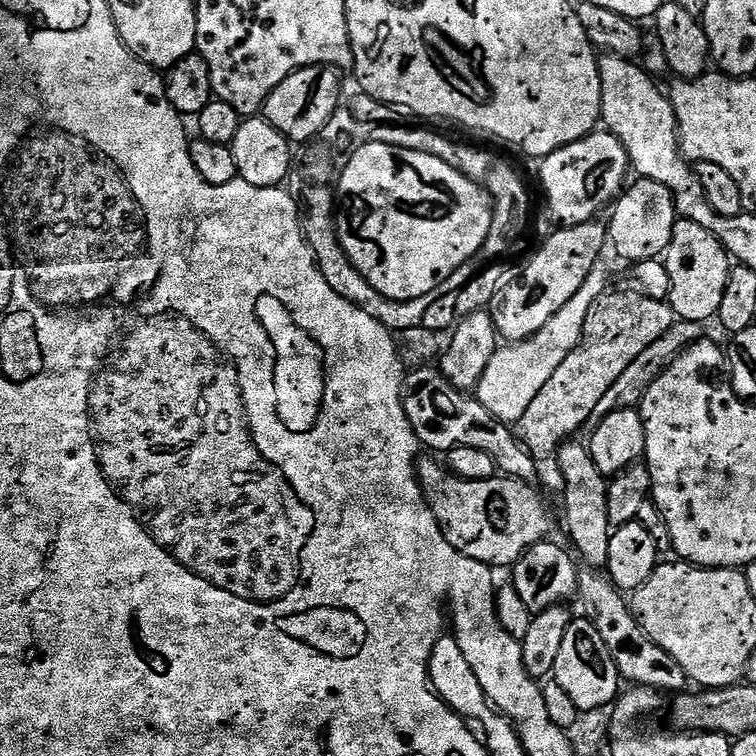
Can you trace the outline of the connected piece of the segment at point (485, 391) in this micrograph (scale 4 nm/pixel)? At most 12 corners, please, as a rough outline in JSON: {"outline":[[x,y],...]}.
{"outline":[[603,263],[528,340],[497,347],[476,389],[519,421],[610,288]]}

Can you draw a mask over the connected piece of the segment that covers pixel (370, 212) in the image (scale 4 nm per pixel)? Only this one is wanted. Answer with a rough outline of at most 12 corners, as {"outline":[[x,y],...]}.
{"outline":[[369,142],[340,175],[340,248],[378,294],[479,257],[492,199],[434,154]]}

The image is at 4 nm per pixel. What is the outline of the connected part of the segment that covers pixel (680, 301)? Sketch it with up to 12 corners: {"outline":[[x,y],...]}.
{"outline":[[677,219],[667,303],[708,322],[734,264],[719,238]]}

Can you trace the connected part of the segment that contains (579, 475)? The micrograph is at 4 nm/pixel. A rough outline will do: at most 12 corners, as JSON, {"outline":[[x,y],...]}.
{"outline":[[583,443],[560,445],[564,524],[589,568],[604,570],[609,481]]}

